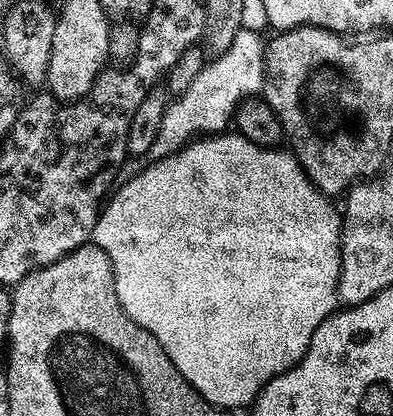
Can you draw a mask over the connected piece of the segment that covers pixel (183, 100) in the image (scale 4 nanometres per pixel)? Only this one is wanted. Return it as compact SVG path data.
M242 28L236 34L231 49L210 60L185 92L168 104L159 133L145 156L146 162L158 163L181 150L195 136L224 132L241 103L256 96L264 88L267 79L266 56L262 34Z

